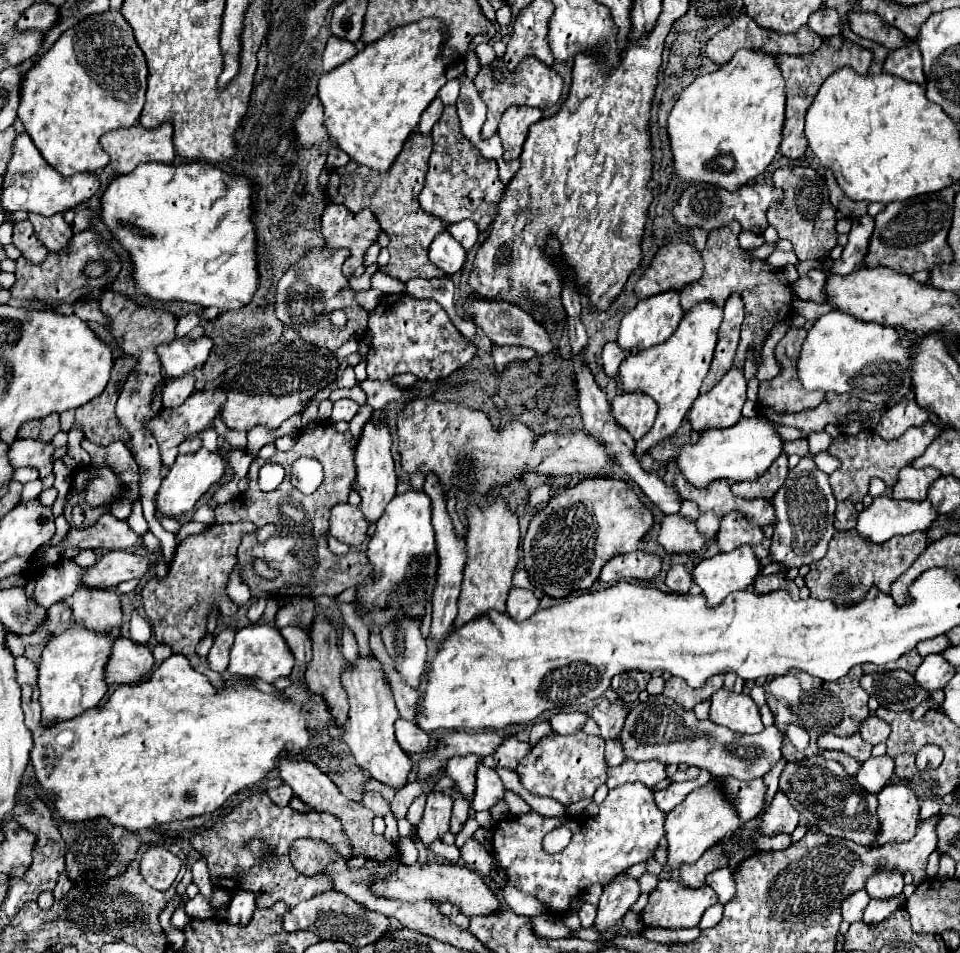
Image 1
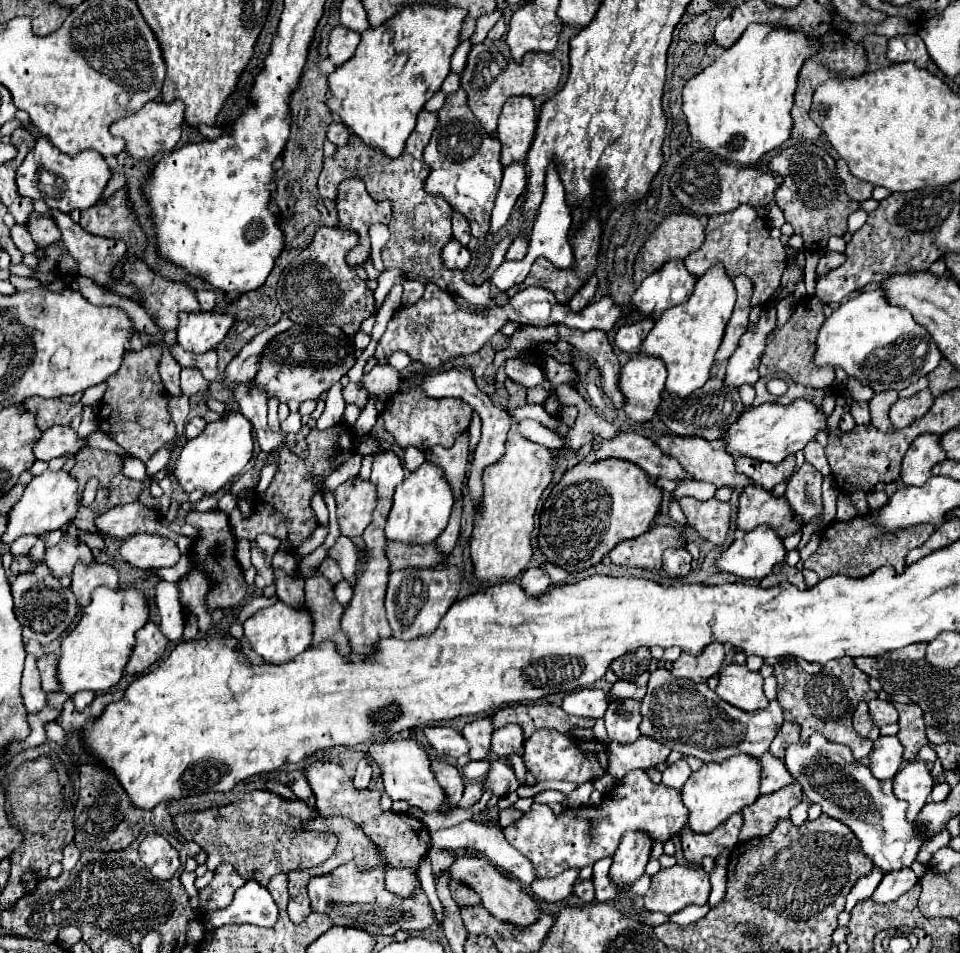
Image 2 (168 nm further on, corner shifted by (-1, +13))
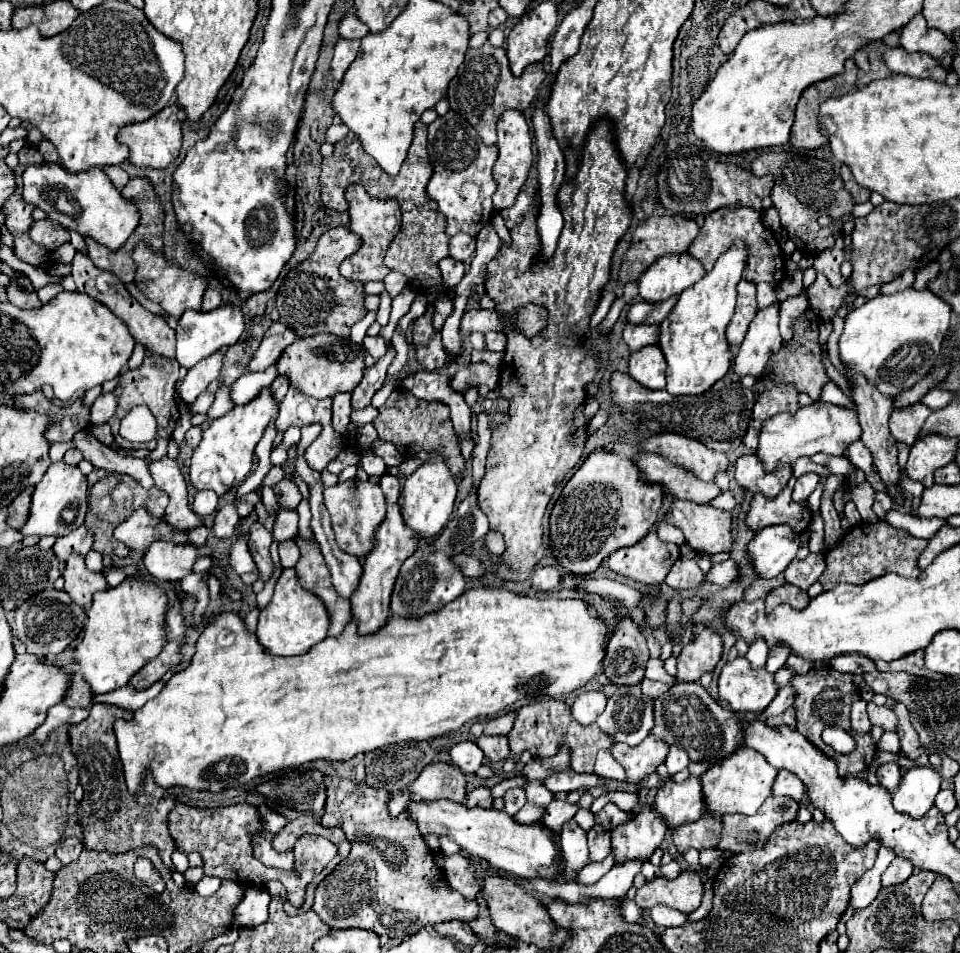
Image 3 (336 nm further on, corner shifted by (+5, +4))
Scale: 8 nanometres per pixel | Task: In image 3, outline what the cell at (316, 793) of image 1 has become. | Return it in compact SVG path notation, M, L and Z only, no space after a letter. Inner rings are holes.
M334 777L334 781L328 785L328 801L326 811L320 819L322 825L338 825L352 851L350 855L328 875L316 889L316 913L318 917L332 929L368 929L378 933L380 937L406 937L412 933L418 933L422 927L440 923L440 921L472 921L478 917L478 901L466 899L464 895L458 895L458 891L450 891L450 885L446 883L446 875L438 869L434 855L426 841L422 839L418 827L410 823L410 815L402 811L398 817L392 817L388 811L390 795L384 789L372 789L366 783L354 783L350 779Z

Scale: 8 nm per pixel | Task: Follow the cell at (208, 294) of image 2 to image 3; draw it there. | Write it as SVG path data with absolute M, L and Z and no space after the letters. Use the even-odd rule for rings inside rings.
M208 289L204 293L204 305L202 305L202 311L212 311L216 307L222 305L222 295L218 289Z

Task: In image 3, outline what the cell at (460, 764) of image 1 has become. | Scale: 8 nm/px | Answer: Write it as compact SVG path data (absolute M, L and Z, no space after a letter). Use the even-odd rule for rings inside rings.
M510 711L506 715L494 717L494 719L474 723L472 729L470 729L470 737L478 739L480 735L508 735L512 731L512 725L514 725L514 715L516 713Z

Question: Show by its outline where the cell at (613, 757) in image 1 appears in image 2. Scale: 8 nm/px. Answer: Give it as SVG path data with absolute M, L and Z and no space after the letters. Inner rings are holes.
M612 702L604 714L608 740L620 744L632 744L640 738L640 702Z

